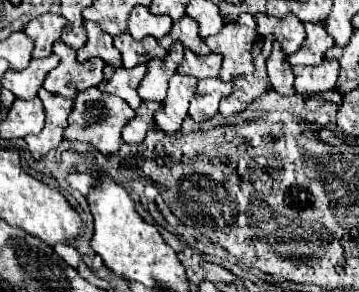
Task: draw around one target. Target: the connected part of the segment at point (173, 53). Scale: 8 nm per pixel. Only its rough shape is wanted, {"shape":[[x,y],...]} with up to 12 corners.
{"shape":[[174,43],[164,59],[150,59],[138,95],[166,99],[168,79],[182,61],[184,45]]}

